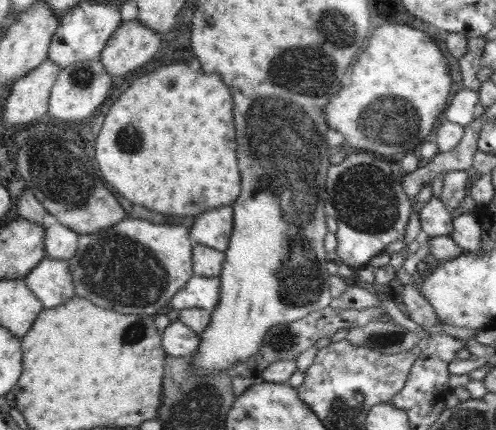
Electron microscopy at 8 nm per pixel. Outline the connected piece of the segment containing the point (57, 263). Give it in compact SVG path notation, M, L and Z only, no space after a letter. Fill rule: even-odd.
M45 257L24 279L44 308L60 306L74 296L75 285L67 260Z

